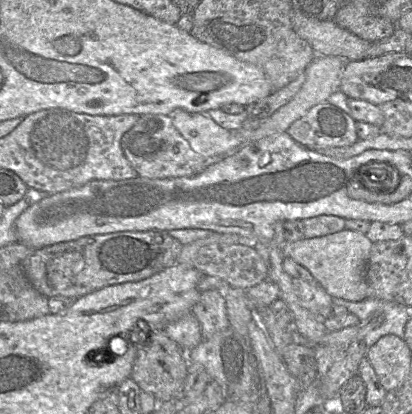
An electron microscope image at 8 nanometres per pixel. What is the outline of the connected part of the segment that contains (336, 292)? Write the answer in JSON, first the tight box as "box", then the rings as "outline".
{"box":[283,230,372,301],"outline":[[[342,230],[326,236],[283,242],[283,257],[288,257],[304,266],[331,297],[348,301],[362,301],[370,298],[366,280],[366,268],[372,249],[372,242],[363,233]]]}

